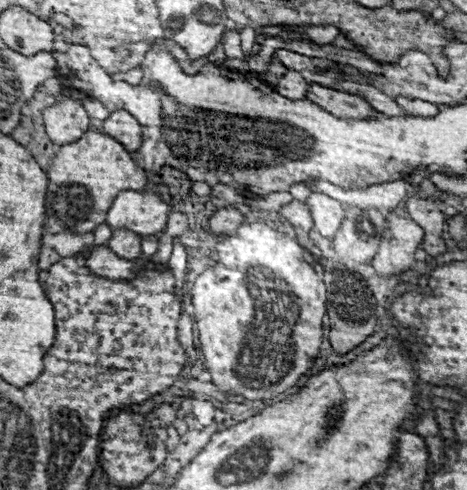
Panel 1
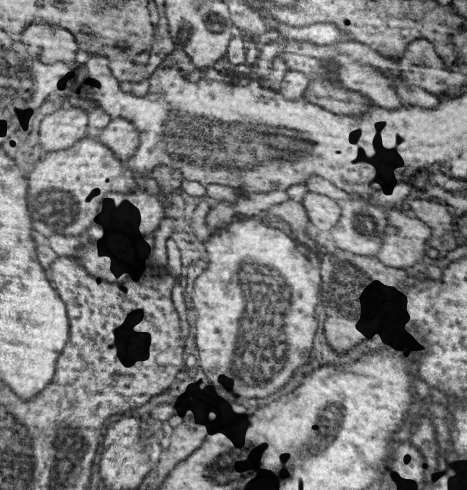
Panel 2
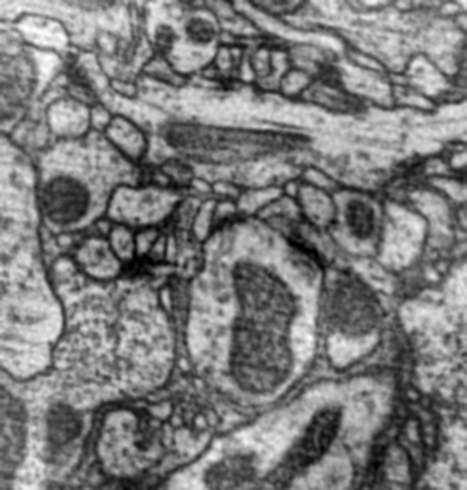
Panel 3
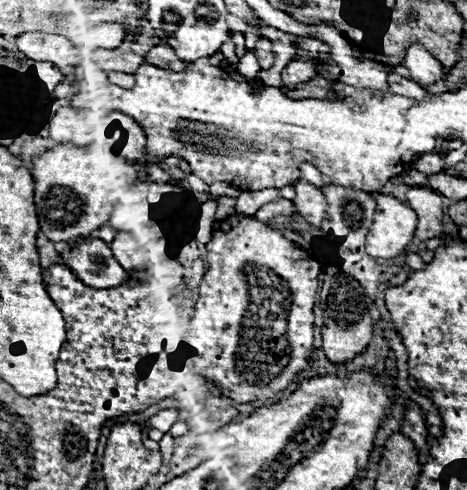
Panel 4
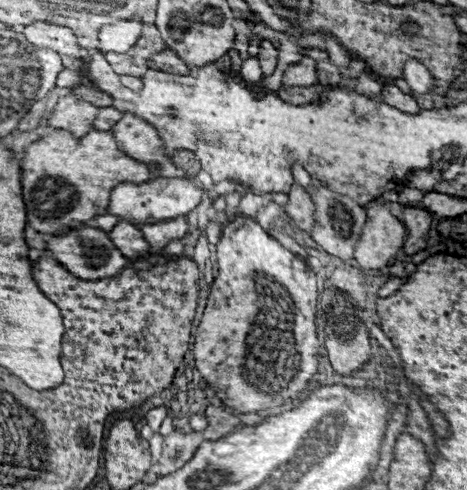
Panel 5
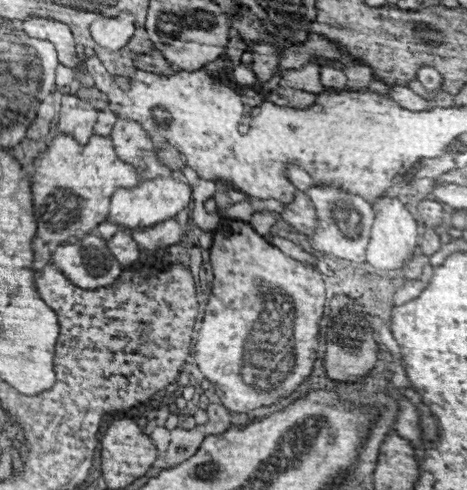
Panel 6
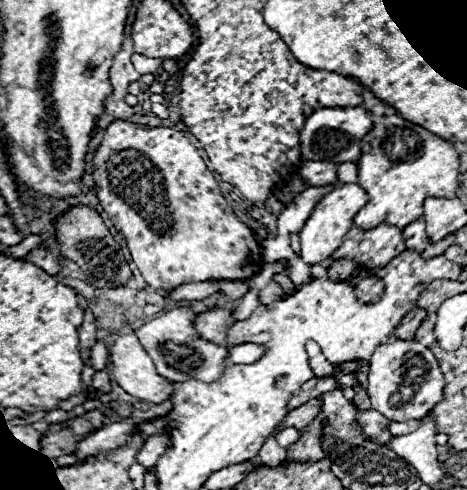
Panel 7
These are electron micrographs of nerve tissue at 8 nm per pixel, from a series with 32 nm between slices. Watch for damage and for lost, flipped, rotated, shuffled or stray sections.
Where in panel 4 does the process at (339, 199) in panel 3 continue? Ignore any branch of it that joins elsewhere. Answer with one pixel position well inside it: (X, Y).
(350, 212)

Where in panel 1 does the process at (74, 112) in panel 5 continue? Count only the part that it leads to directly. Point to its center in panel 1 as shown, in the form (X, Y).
(69, 121)

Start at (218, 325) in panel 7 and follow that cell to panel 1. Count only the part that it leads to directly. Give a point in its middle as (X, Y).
(327, 215)

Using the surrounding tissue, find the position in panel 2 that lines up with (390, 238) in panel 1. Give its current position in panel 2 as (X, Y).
(398, 236)

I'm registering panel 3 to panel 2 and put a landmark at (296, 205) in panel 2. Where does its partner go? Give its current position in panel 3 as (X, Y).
(294, 201)

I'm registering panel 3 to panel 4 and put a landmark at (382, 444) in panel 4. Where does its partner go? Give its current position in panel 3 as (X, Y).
(376, 452)

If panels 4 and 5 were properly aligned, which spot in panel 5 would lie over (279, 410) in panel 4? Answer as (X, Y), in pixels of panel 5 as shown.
(291, 415)

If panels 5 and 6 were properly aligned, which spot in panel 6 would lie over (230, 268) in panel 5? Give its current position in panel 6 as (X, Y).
(227, 275)

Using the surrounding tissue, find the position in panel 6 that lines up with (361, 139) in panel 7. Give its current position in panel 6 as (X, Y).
(75, 242)

